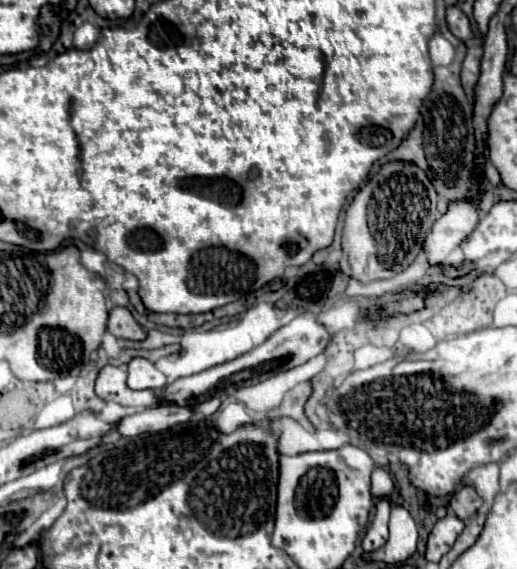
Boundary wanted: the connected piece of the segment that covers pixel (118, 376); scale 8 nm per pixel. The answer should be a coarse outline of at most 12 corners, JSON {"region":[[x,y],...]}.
{"region":[[106,366],[96,394],[128,408],[160,404],[162,390],[132,390],[126,366]]}

